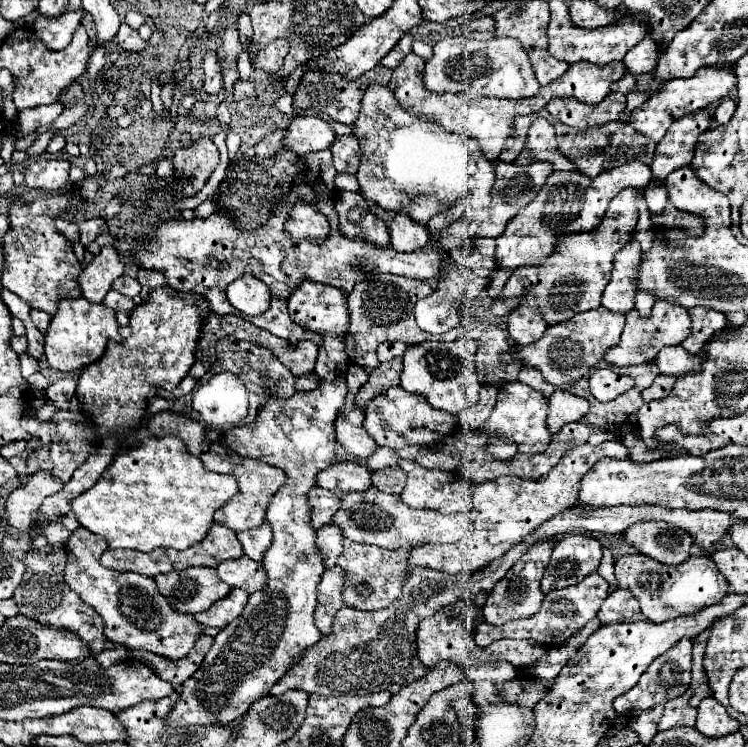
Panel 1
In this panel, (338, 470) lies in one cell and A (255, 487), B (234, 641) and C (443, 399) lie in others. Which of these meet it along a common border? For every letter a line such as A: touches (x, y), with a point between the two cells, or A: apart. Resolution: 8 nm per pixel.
A: apart
B: touches (323, 470)
C: apart

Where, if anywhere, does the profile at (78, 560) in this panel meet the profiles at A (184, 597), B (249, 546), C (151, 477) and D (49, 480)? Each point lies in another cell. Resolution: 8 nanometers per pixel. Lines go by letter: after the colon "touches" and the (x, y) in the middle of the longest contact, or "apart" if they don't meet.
A: touches (168, 600)
B: apart
C: touches (96, 534)
D: apart

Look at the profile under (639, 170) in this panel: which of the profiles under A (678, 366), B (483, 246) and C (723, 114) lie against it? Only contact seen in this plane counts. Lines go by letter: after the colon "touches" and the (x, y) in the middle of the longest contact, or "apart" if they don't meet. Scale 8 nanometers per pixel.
A: apart
B: touches (495, 248)
C: apart

